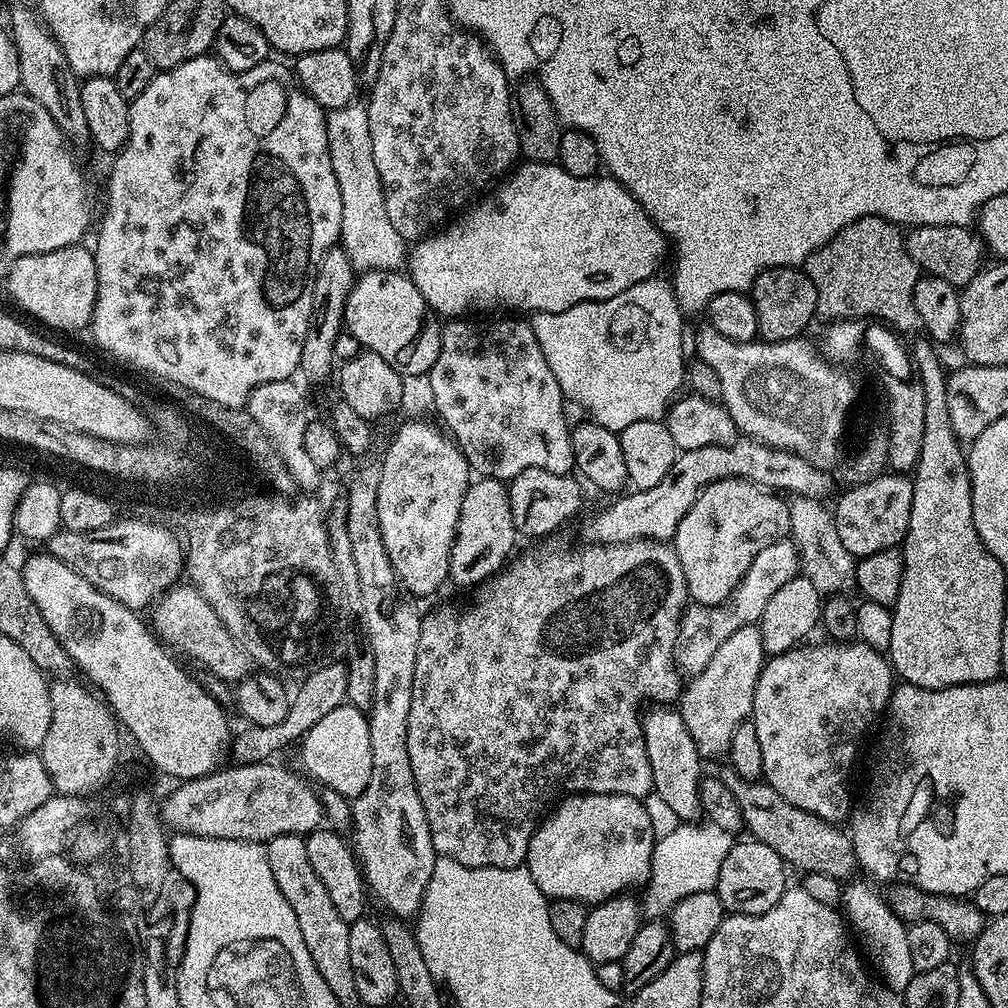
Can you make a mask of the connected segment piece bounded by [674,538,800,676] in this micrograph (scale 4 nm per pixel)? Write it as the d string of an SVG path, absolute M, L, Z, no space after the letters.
M781 538L768 544L753 558L746 574L740 579L739 586L732 592L726 604L721 606L689 605L681 616L680 632L677 640L677 667L683 673L696 675L706 668L714 651L722 642L746 623L757 623L768 604L768 600L778 591L780 586L798 574L799 551L797 545L788 538Z

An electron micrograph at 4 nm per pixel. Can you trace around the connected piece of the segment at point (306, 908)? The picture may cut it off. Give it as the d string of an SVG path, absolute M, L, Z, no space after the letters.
M300 834L276 836L267 841L268 866L282 898L286 900L294 914L295 931L302 934L302 944L312 956L312 963L326 982L329 993L333 997L336 995L340 1000L353 999L356 996L356 987L350 966L348 923L338 918L338 910L334 910L334 904L330 902L330 894L326 894L326 886L322 886L318 874L314 874L304 842L305 837Z

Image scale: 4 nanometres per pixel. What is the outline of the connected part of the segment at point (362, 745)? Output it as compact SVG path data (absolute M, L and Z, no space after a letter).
M345 702L341 708L330 710L308 731L302 741L304 747L304 768L316 780L321 780L335 795L355 798L366 790L368 779L372 773L372 747L370 746L370 730L368 716L363 711L353 708Z

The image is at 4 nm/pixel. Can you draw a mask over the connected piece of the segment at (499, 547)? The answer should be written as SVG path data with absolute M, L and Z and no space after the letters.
M491 478L473 479L464 492L456 536L448 552L448 580L460 588L467 584L478 584L484 579L487 581L505 567L506 561L513 555L512 543L515 540L518 540L518 533L512 525L507 487Z

